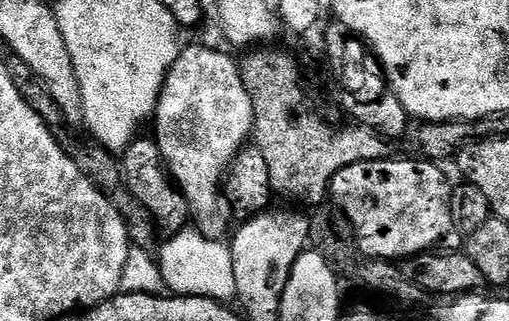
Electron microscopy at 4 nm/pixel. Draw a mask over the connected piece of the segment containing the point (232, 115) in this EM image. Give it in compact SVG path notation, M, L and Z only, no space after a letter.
M191 46L180 49L179 59L167 74L159 102L155 105L153 137L163 157L163 165L171 175L179 191L185 196L187 209L199 223L197 229L207 238L222 239L227 230L228 207L221 193L221 183L231 164L248 145L255 129L255 105L245 88L245 80L239 71L239 62L219 50L207 46Z

